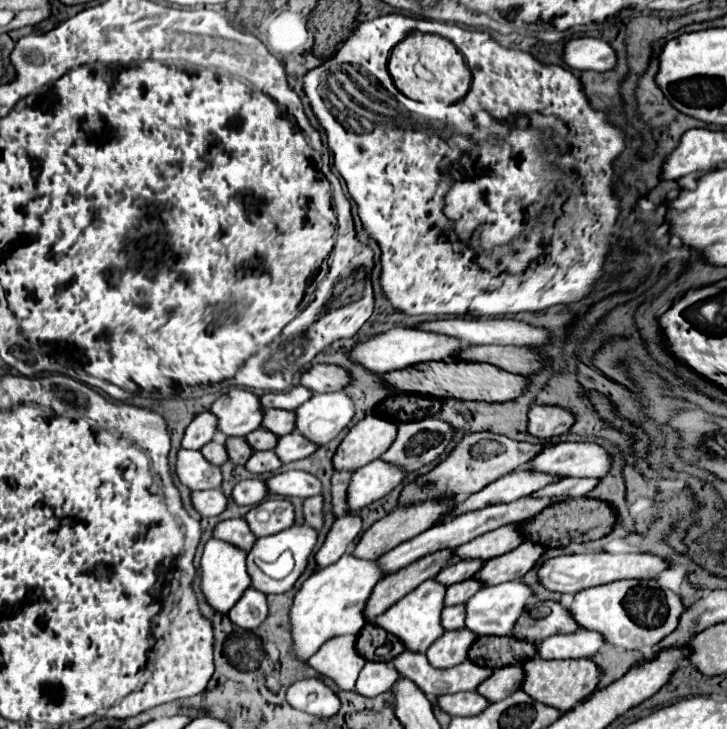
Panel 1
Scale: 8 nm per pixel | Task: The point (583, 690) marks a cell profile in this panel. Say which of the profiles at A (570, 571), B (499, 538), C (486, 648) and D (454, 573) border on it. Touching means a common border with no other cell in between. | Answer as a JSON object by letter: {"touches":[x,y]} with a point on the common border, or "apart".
{"A":"apart","B":"apart","C":{"touches":[528,659]},"D":"apart"}

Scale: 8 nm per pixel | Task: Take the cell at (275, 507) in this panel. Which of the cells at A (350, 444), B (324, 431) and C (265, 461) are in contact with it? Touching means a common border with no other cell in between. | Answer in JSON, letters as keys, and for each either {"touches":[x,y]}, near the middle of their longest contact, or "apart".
{"A":"apart","B":"apart","C":"apart"}

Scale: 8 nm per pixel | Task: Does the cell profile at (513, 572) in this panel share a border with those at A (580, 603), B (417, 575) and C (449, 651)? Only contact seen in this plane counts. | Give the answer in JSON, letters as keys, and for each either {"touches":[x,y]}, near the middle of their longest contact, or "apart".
{"A":"apart","B":"apart","C":"apart"}

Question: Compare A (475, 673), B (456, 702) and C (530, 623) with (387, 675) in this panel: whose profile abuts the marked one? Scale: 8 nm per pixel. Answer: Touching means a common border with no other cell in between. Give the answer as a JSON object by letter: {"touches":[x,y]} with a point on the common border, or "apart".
{"A":{"touches":[395,668]},"B":"apart","C":"apart"}

